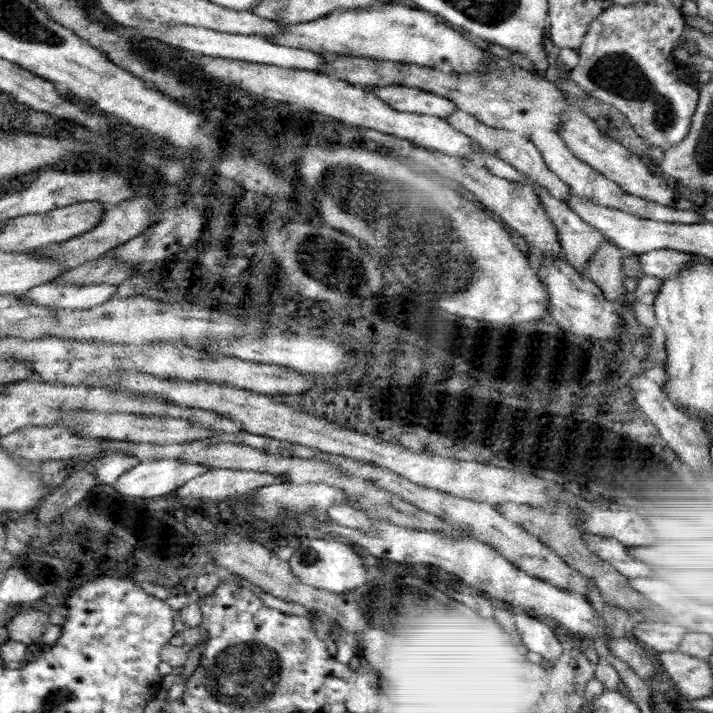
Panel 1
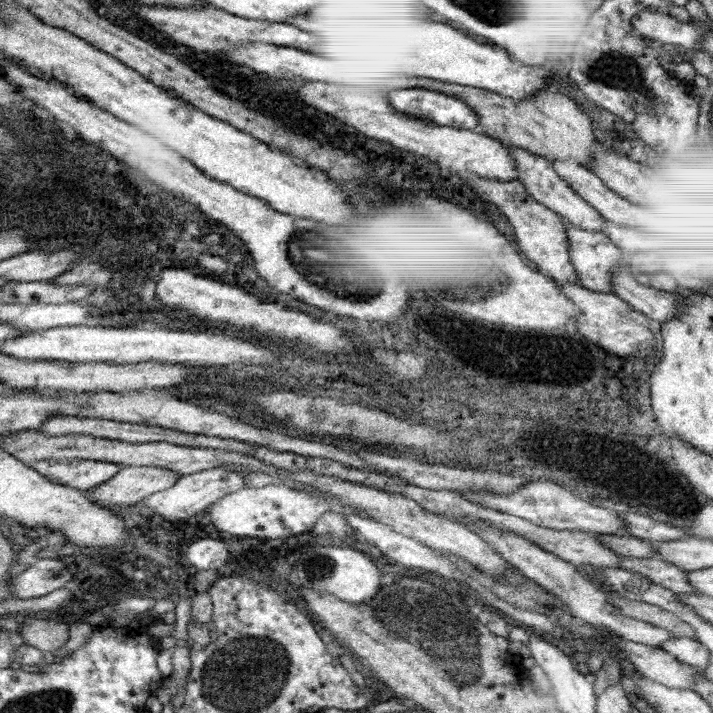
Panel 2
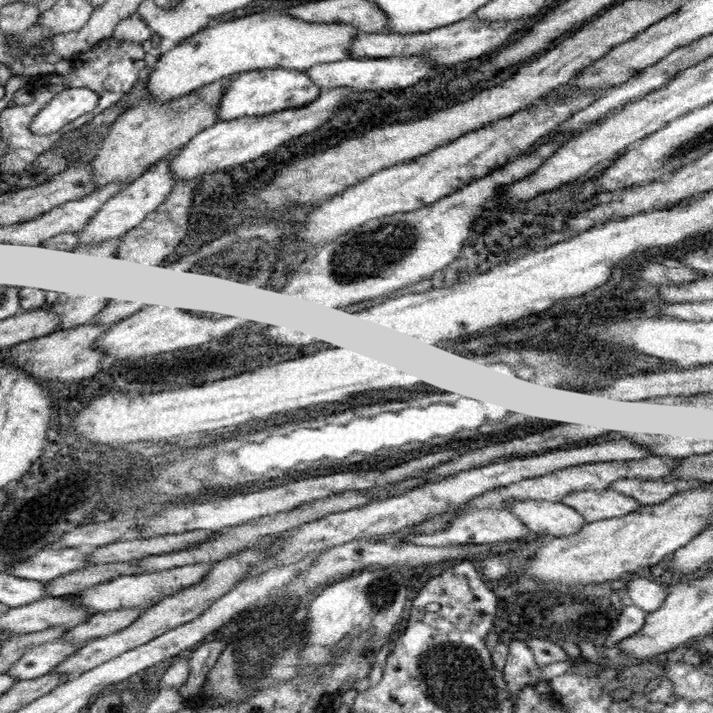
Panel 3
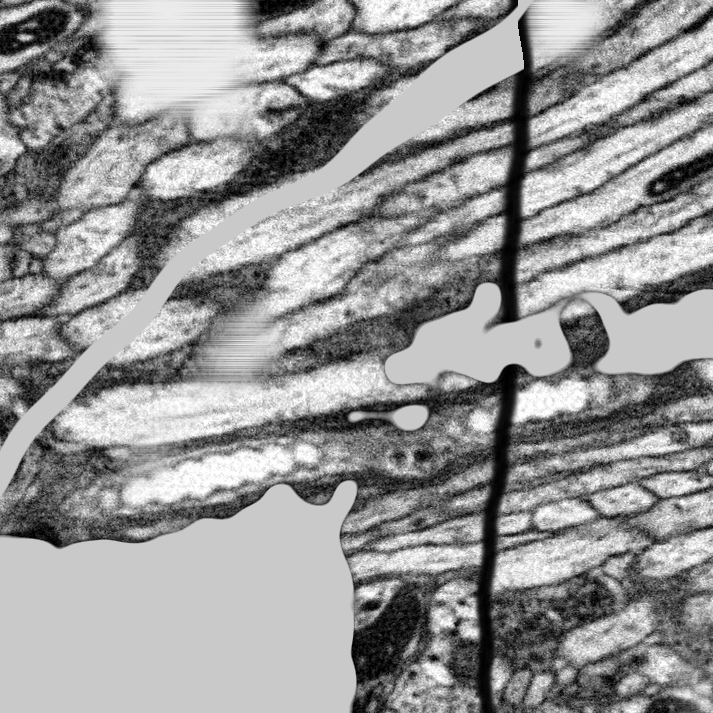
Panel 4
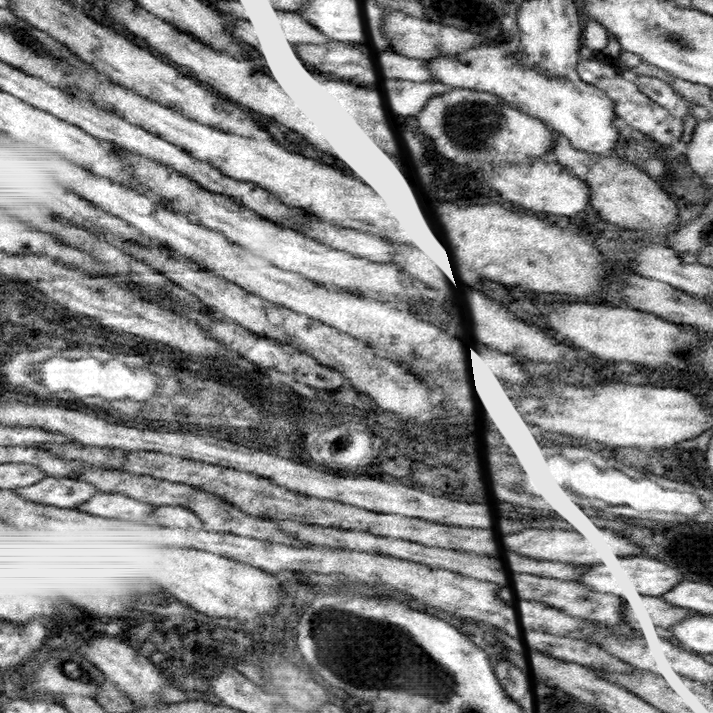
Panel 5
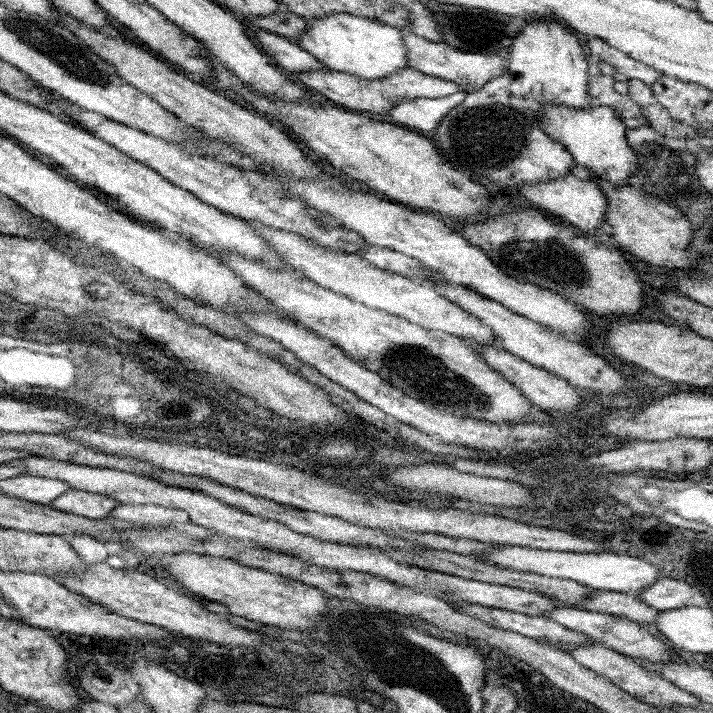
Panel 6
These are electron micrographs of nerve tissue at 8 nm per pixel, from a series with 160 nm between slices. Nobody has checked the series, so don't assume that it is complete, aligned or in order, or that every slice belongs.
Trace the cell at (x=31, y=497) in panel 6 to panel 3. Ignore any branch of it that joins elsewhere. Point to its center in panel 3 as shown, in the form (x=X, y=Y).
(x=592, y=506)

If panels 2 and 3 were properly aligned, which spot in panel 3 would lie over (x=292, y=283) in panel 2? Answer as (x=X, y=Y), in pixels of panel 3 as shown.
(x=423, y=265)

